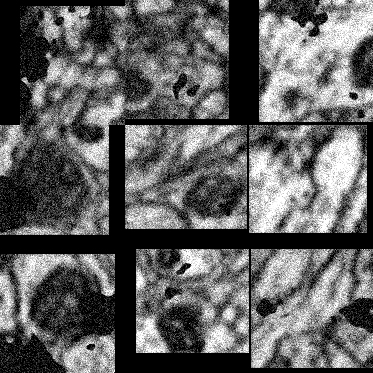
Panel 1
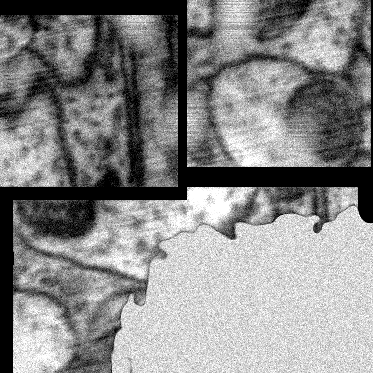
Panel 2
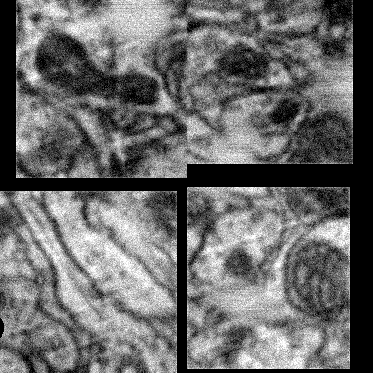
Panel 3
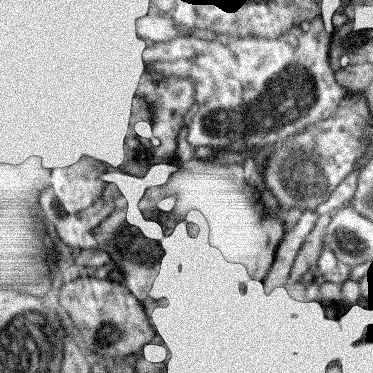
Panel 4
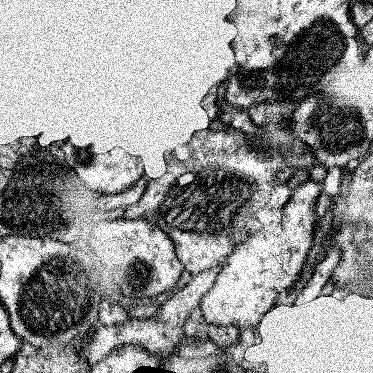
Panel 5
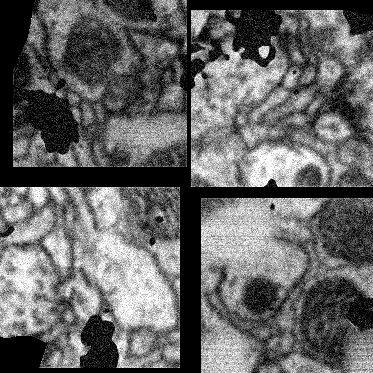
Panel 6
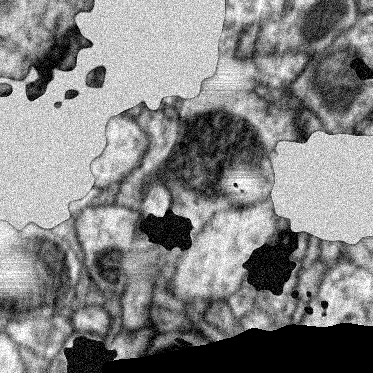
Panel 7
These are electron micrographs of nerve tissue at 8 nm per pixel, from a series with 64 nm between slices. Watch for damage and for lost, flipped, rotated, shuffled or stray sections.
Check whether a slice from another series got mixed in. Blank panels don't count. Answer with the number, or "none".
2

